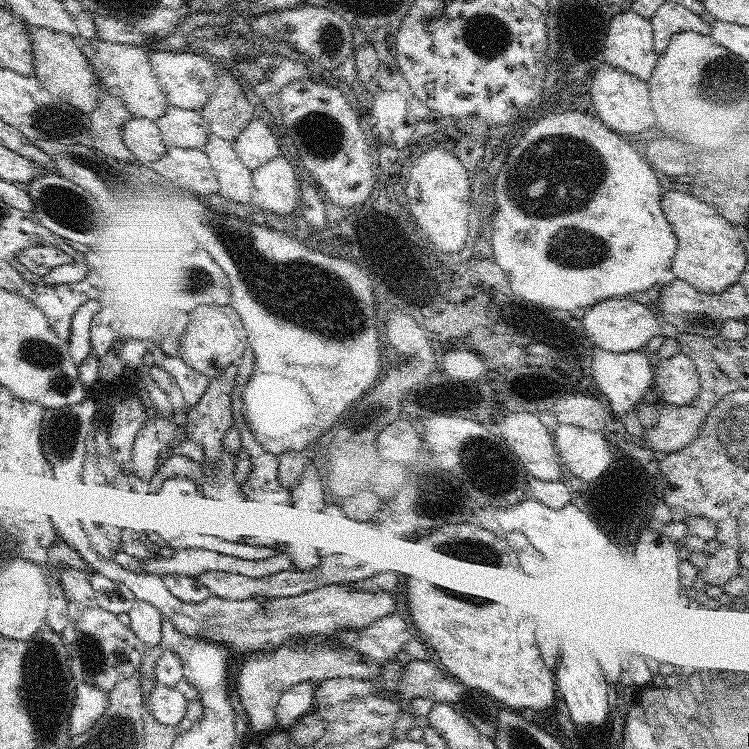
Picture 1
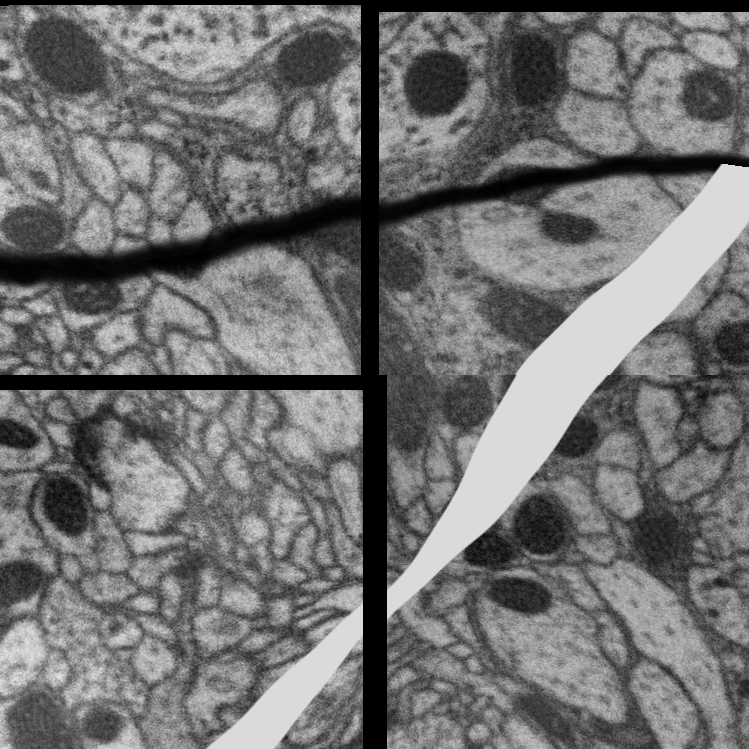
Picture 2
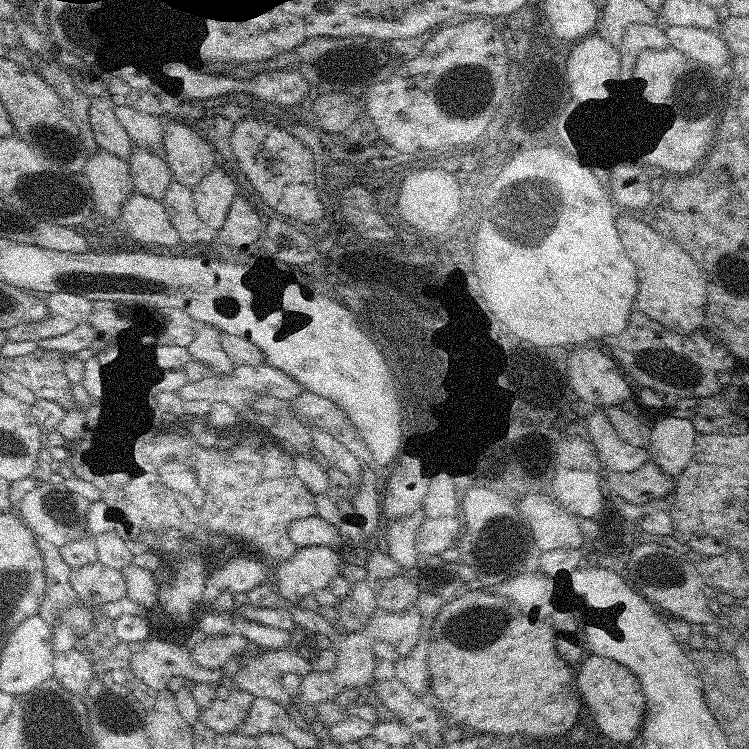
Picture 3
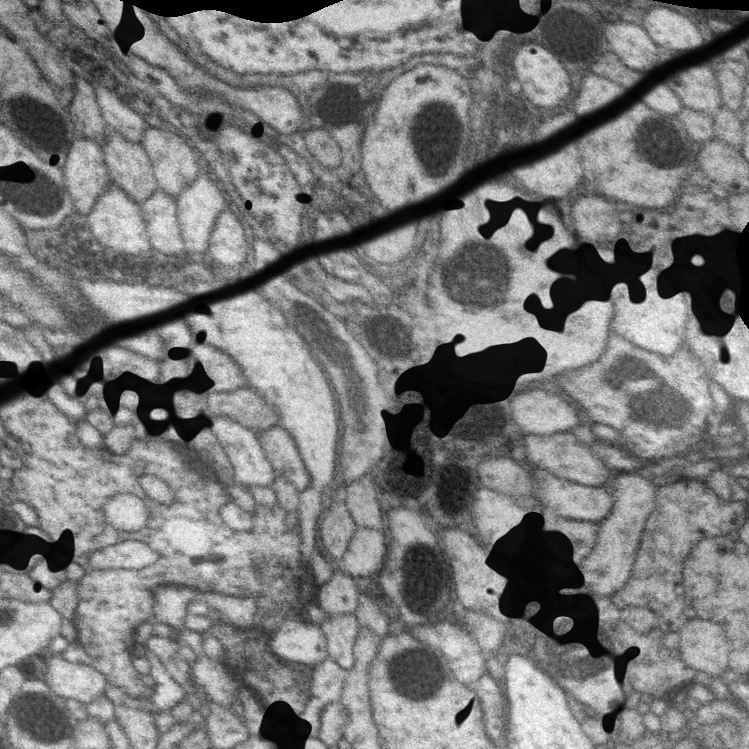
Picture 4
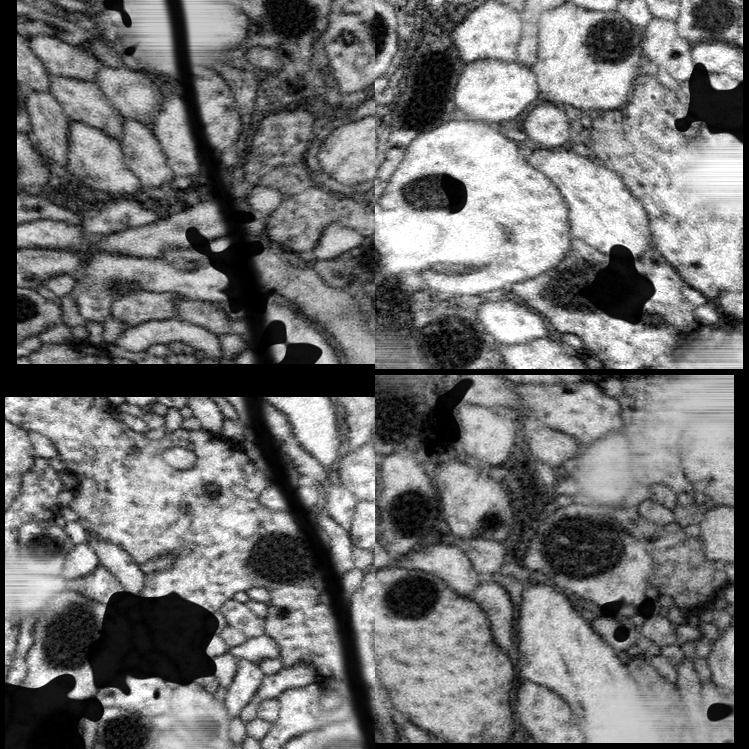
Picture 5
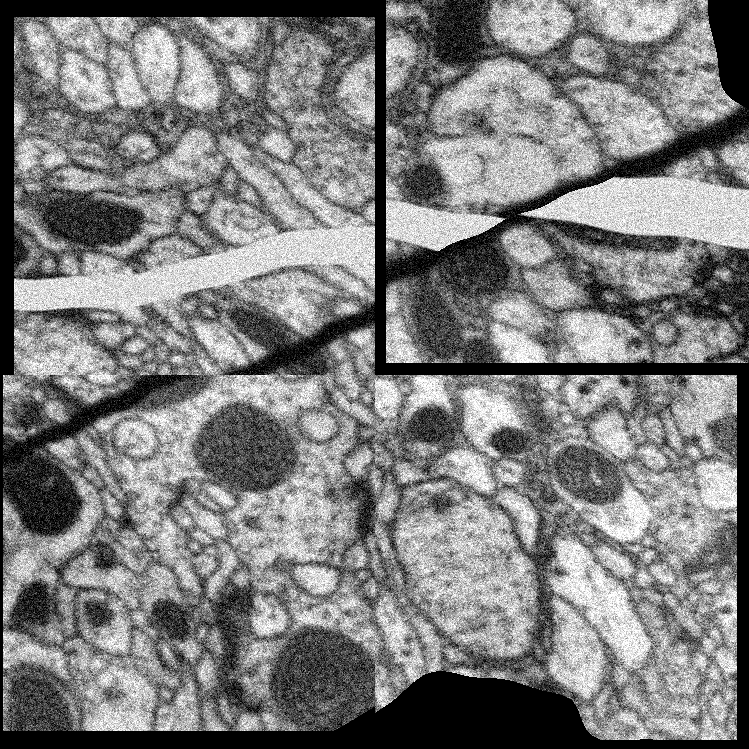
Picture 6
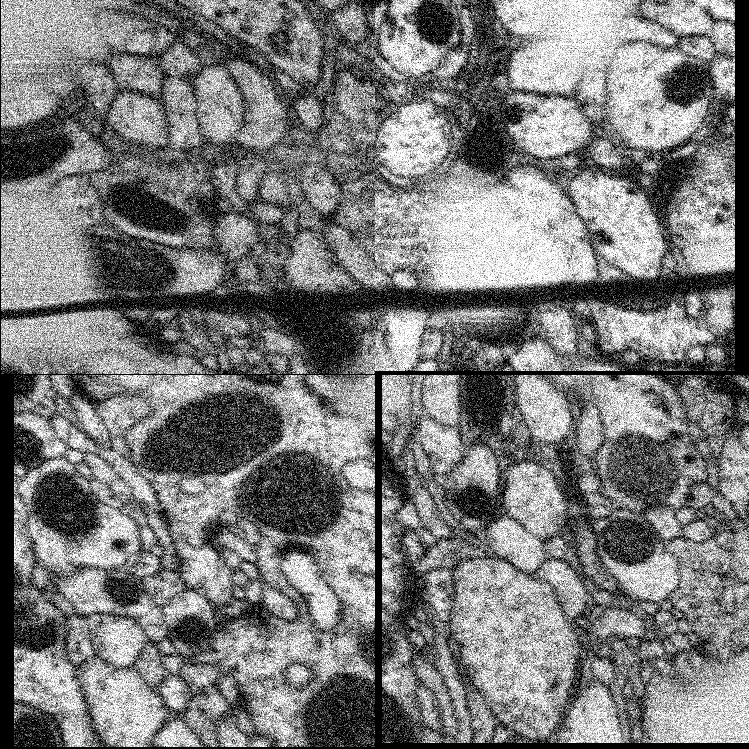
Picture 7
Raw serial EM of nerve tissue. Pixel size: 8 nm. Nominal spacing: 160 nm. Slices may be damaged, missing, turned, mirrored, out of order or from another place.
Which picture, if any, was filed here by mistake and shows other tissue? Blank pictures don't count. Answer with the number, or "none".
none

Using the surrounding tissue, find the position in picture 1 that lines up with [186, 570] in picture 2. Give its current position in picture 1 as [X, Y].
[156, 544]

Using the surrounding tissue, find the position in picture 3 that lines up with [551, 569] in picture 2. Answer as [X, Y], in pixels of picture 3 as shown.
[506, 587]

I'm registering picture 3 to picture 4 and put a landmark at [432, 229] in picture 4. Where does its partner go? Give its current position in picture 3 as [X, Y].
[480, 186]

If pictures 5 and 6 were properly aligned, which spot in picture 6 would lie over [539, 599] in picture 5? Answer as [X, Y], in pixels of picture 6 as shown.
[555, 513]

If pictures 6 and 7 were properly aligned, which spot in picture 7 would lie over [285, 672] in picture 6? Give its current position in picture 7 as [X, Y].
[317, 714]

